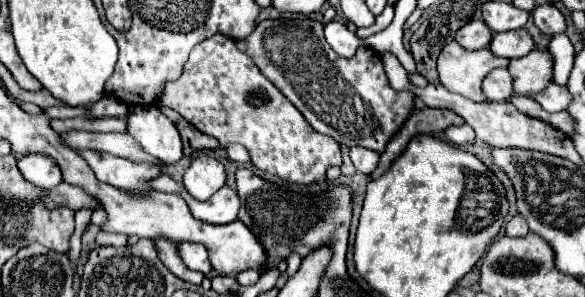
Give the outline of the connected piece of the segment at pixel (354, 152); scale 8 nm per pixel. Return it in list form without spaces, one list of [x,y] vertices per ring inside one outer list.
[[[352,148],[350,150],[350,158],[352,158],[352,164],[358,172],[362,174],[372,174],[376,170],[376,164],[380,160],[380,154],[378,152],[372,152],[368,148]]]

